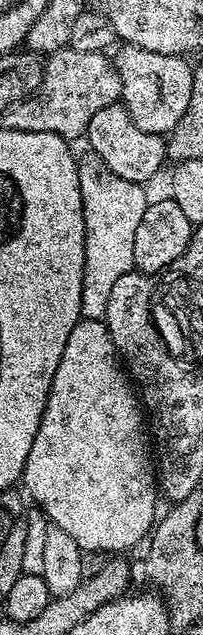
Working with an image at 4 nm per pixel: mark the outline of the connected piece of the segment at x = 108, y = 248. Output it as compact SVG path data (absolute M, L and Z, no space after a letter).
M92 152L77 158L79 184L83 196L83 222L85 224L85 268L83 270L82 318L104 319L111 288L119 276L134 269L135 232L143 221L151 198L145 195L146 187L139 182L115 176Z

